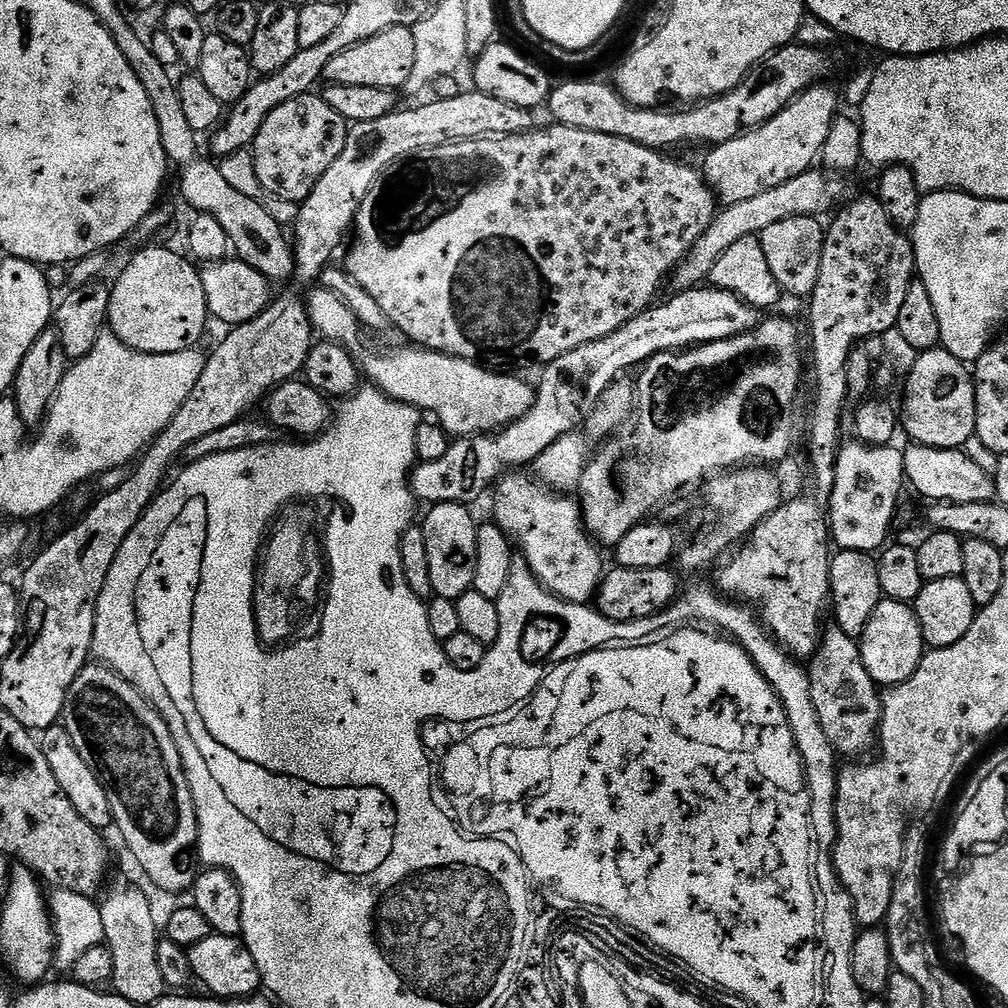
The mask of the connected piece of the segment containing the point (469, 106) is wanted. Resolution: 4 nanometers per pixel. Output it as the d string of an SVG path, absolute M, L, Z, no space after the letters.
M463 90L456 98L440 100L430 99L429 104L420 104L417 108L401 107L395 112L386 114L386 118L377 118L374 122L358 122L352 124L348 130L346 146L342 146L342 154L318 178L318 186L314 186L312 193L299 205L296 216L296 240L294 236L294 276L300 280L316 280L328 268L328 263L336 256L344 235L349 235L350 229L356 223L356 215L366 194L393 166L415 157L421 150L434 146L446 146L459 140L473 140L483 136L509 136L524 132L531 132L537 127L537 113L530 108L519 108L510 102L502 102L502 98L490 98L490 94L475 90Z

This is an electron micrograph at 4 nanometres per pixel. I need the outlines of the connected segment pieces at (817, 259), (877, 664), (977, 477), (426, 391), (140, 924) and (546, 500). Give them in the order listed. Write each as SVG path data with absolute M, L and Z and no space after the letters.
M795 216L774 226L762 230L759 234L762 254L766 254L766 263L770 265L770 274L778 282L781 293L792 296L811 297L818 284L819 268L822 266L822 254L825 240L825 225L815 216Z
M887 598L881 599L874 614L870 614L870 622L866 622L866 630L859 636L858 643L862 662L866 662L866 670L877 686L895 686L906 682L906 678L918 670L926 651L915 607Z
M909 443L909 448L903 449L904 475L910 488L913 488L920 496L925 496L928 502L947 502L950 504L961 504L962 502L989 502L996 495L996 483L992 481L991 475L978 466L963 450L959 448L938 449L928 445Z
M316 288L307 293L306 305L313 329L323 339L347 348L361 373L367 379L369 376L375 387L391 400L418 408L421 413L433 412L437 416L433 417L449 437L495 434L526 415L534 402L536 394L531 383L528 385L516 376L503 376L500 370L489 370L477 361L447 356L444 352L430 352L419 346L375 348L368 344L360 329L360 320L352 313L351 306L328 288Z
M116 884L108 893L103 893L104 901L98 904L98 928L101 933L116 936L110 941L112 949L112 979L115 995L126 998L138 1006L151 1006L166 995L166 985L162 970L158 966L156 945L156 916L152 904L140 888L132 884Z
M520 470L505 475L495 485L496 516L494 522L518 545L522 551L522 558L528 564L528 571L536 577L537 582L547 592L571 604L588 604L595 597L601 580L606 575L604 560L600 557L601 549L588 534L580 505L571 495L552 491L547 484L531 475L523 476Z

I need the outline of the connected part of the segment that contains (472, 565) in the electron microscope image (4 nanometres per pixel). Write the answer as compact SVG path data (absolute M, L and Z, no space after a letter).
M434 504L427 509L428 517L422 521L424 537L426 538L426 558L430 558L430 582L432 591L442 598L456 600L462 594L473 591L472 583L476 577L476 530L478 520L468 513L469 509L462 504Z

